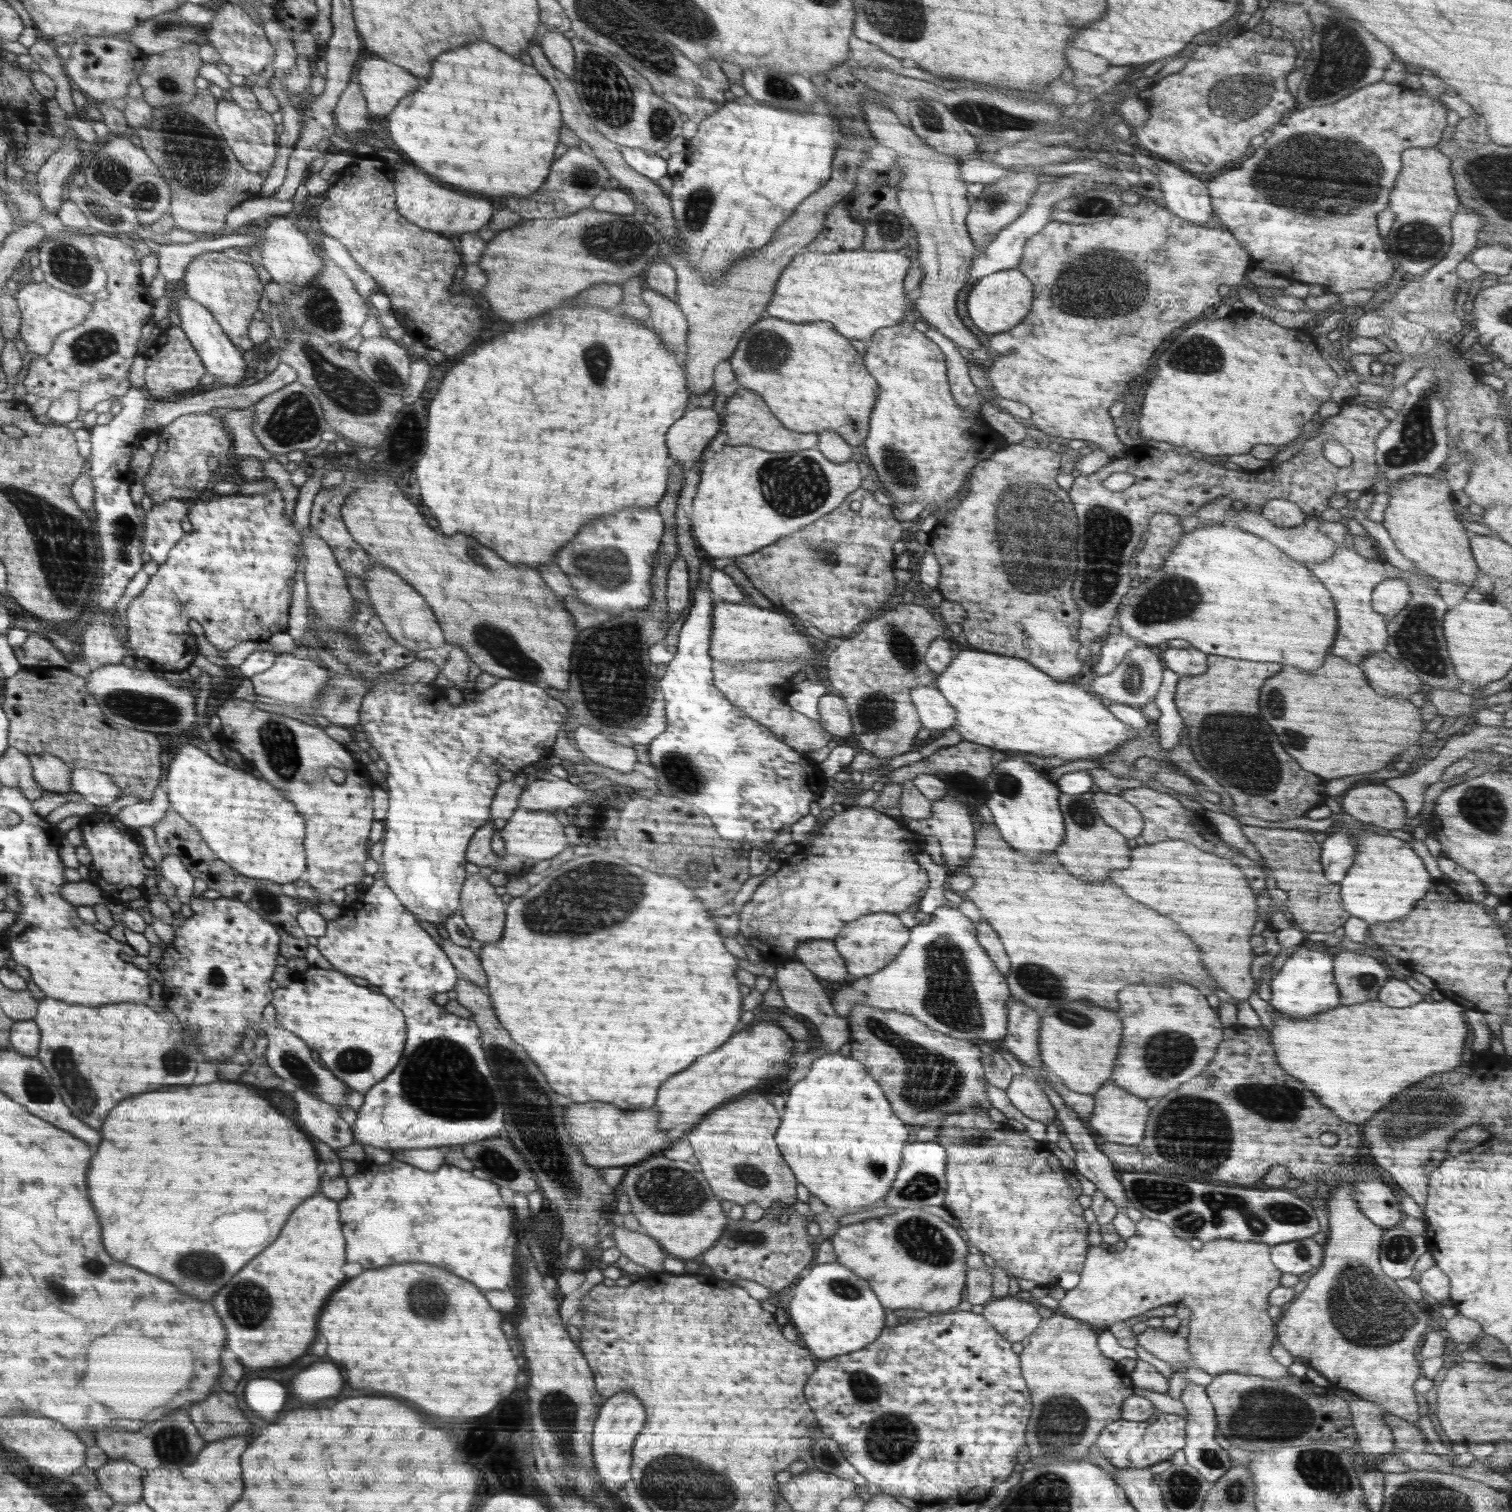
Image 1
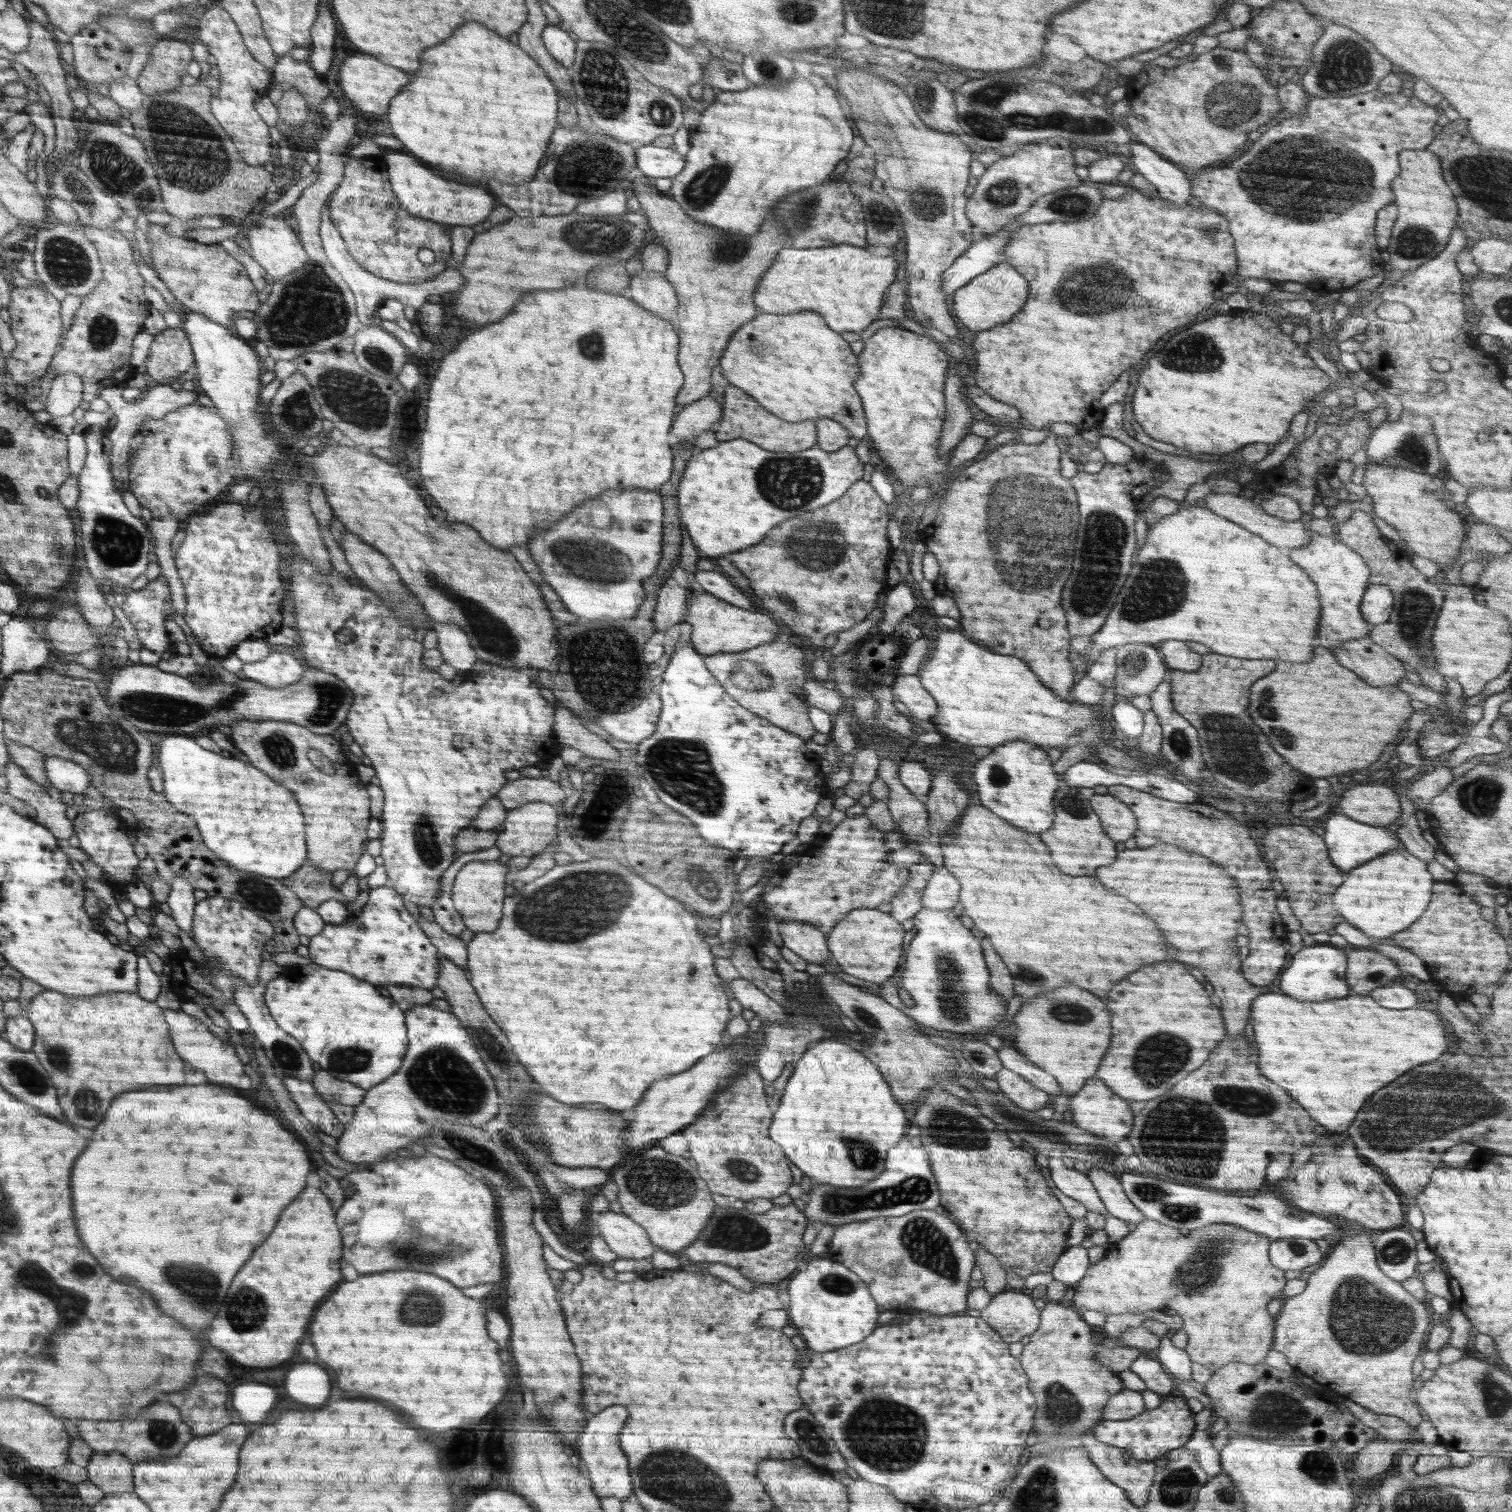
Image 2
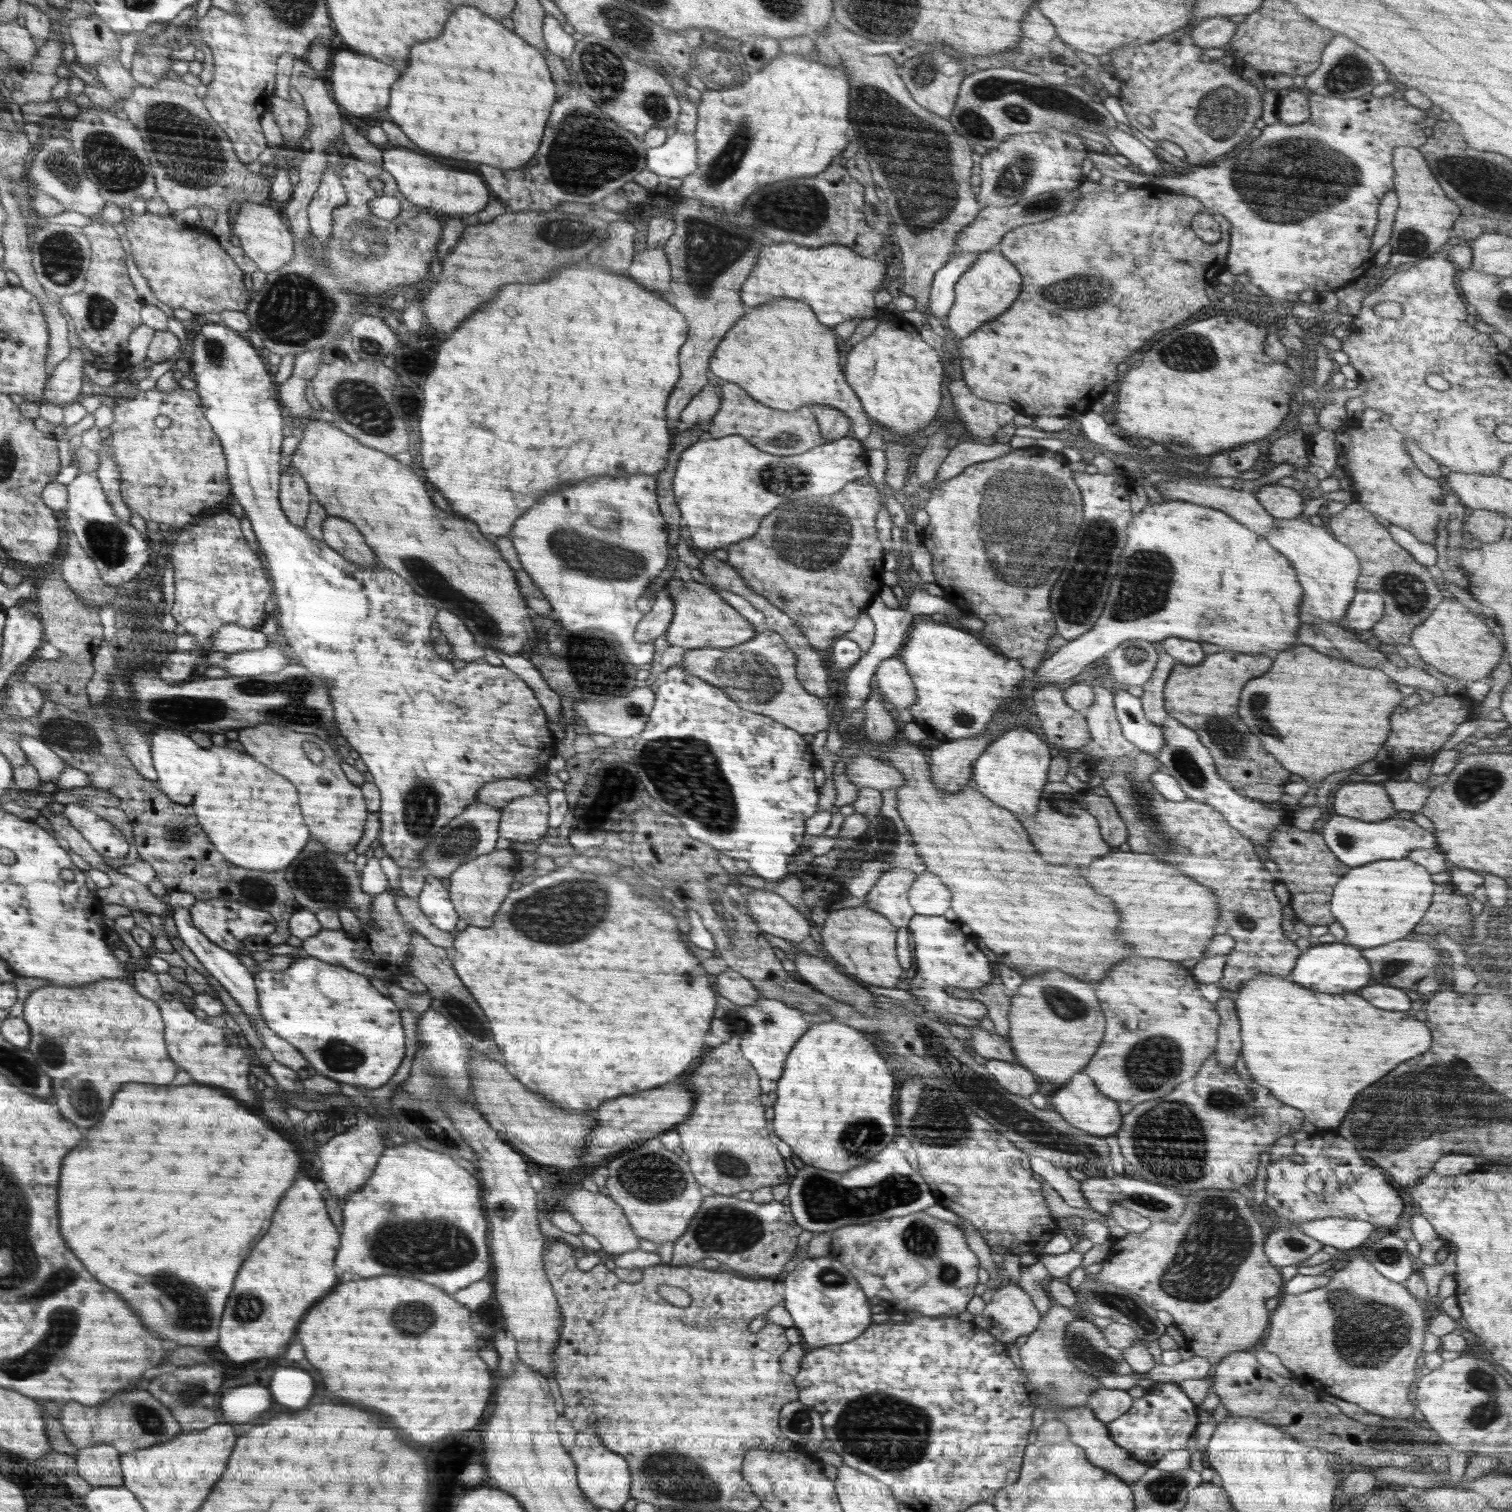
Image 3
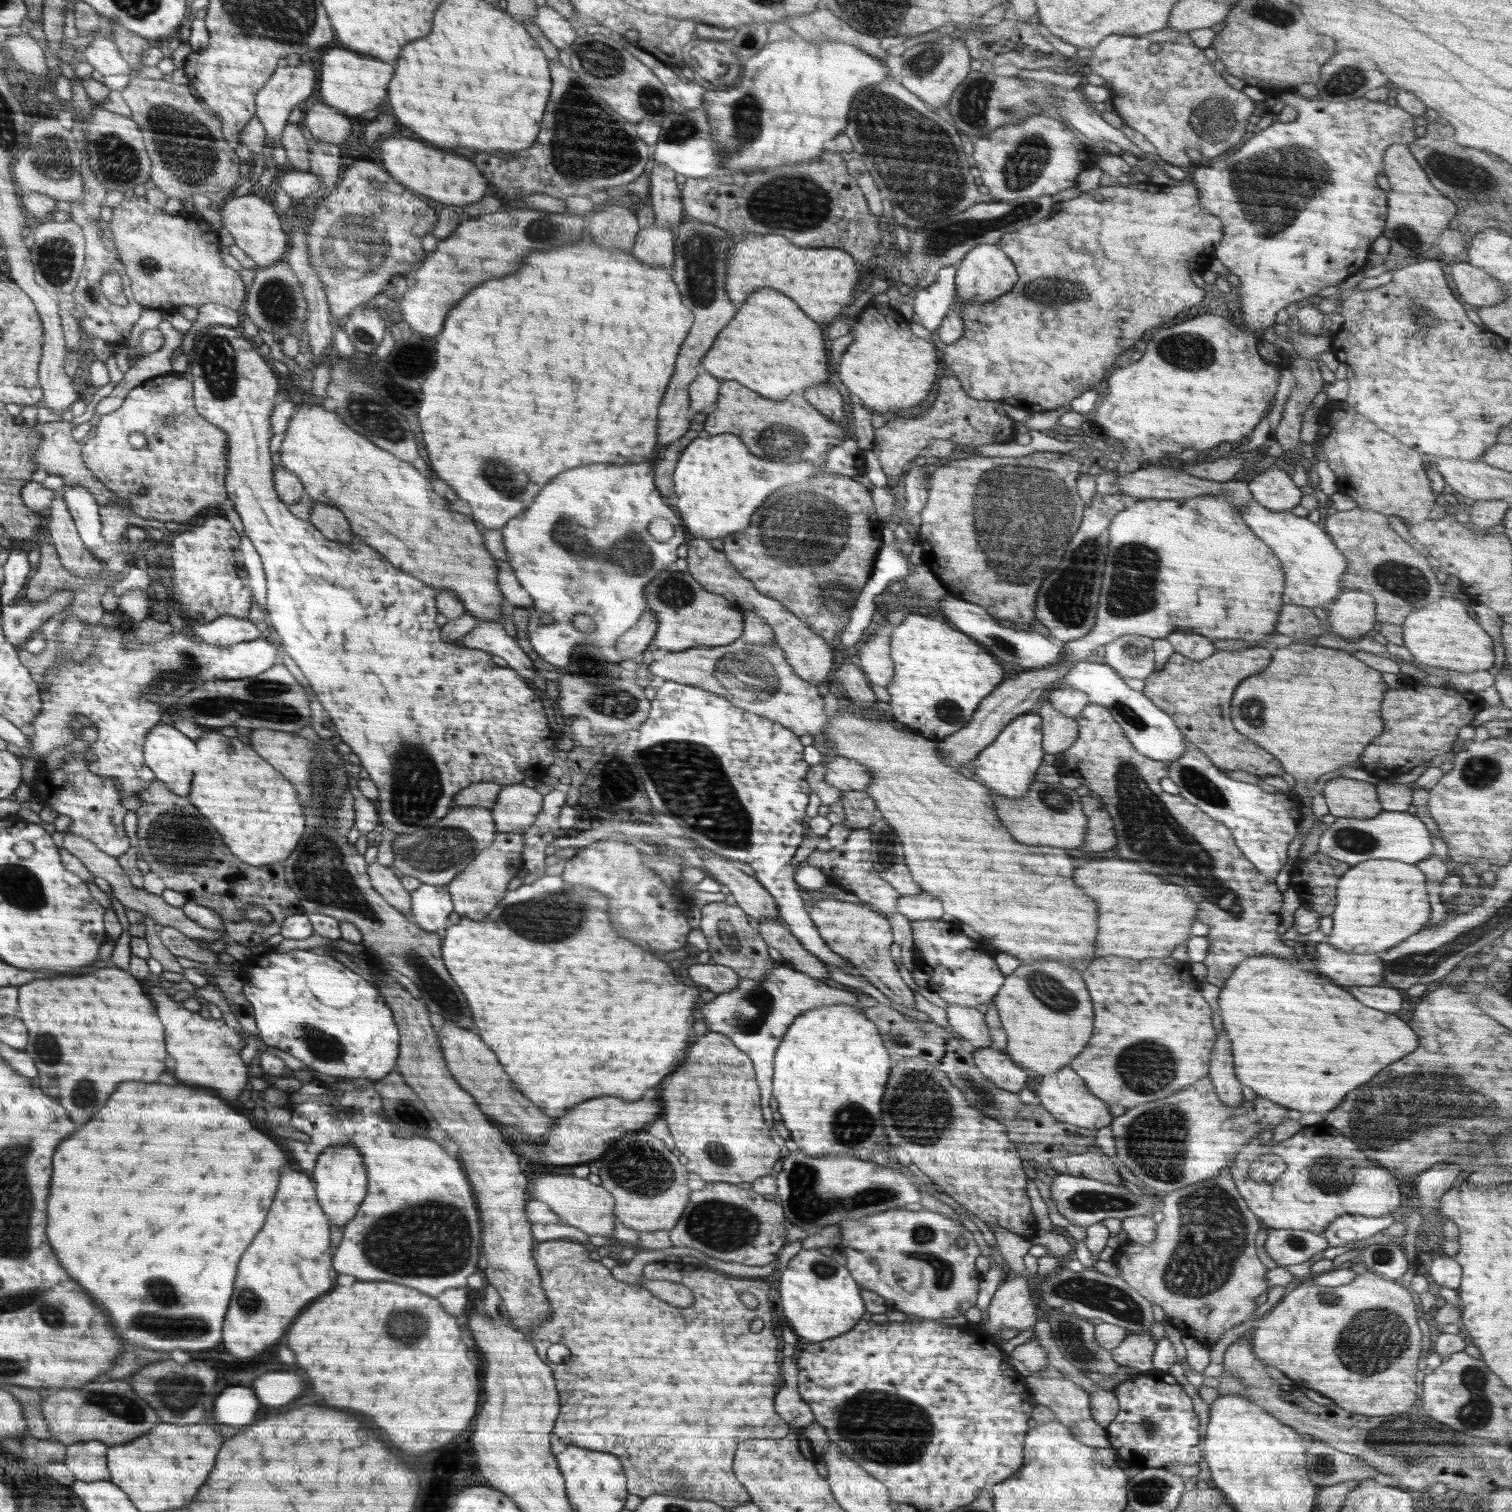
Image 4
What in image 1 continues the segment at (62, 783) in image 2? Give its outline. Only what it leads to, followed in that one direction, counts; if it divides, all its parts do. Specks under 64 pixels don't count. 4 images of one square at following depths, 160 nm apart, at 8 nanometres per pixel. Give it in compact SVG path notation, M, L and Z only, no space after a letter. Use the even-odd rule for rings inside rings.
M72 769L70 772L70 786L84 798L84 801L95 805L112 805L118 797L122 796L120 788L100 771L88 769Z

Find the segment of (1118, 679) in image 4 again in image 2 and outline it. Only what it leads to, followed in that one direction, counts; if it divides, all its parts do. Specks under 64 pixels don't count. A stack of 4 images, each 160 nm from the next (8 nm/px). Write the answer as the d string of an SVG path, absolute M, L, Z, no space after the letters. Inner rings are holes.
M1131 701L1115 703L1110 713L1117 735L1124 741L1137 739L1143 733L1143 712L1132 705Z

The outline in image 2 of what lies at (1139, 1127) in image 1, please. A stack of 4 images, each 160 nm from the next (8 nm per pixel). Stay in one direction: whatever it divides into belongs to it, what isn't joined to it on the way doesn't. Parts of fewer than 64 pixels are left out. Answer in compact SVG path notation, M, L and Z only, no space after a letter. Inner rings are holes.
M1089 1078L1085 1085L1070 1099L1069 1108L1072 1120L1074 1118L1072 1122L1078 1127L1087 1130L1089 1133L1108 1137L1113 1143L1126 1139L1130 1134L1135 1117L1130 1109L1130 1102L1112 1092L1104 1082L1100 1082L1100 1079Z

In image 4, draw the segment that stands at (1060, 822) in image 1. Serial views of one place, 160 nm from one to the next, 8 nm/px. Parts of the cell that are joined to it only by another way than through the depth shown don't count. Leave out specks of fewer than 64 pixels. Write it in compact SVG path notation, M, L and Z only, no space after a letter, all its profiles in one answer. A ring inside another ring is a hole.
M1036 706L1030 712L1017 716L1010 724L1007 724L1006 728L996 737L996 740L981 750L980 754L972 761L971 769L978 782L990 789L994 795L1002 795L1002 797L1012 800L1022 799L1028 793L1030 785L1035 782L1036 771L1042 766L1042 758L1044 758L1045 752L1043 751L1041 726L1042 717L1037 713Z

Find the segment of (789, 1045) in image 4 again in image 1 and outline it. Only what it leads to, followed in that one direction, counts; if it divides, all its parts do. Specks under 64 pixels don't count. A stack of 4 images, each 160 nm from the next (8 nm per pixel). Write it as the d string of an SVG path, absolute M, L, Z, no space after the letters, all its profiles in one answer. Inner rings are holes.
M821 1052L812 1063L808 1076L802 1082L796 1082L788 1094L790 1098L786 1102L786 1112L775 1134L775 1141L796 1180L826 1206L842 1212L861 1211L861 1208L883 1200L899 1174L902 1148L912 1138L910 1132L914 1130L911 1124L894 1116L884 1092L868 1076L867 1066L852 1059L852 1056L842 1056L840 1052Z

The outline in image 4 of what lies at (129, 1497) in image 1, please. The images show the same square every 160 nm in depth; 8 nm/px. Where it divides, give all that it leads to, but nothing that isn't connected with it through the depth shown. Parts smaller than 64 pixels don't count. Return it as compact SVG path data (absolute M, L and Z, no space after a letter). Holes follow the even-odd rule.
M100 1441L77 1442L66 1446L63 1463L72 1471L75 1479L84 1482L111 1480L107 1462L109 1447Z

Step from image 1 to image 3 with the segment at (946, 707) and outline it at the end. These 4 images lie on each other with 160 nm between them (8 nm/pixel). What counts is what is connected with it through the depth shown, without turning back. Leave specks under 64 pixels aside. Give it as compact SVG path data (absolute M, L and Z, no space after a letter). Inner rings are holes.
M899 656L883 660L876 669L876 678L880 692L885 696L890 708L909 708L917 701L912 677Z

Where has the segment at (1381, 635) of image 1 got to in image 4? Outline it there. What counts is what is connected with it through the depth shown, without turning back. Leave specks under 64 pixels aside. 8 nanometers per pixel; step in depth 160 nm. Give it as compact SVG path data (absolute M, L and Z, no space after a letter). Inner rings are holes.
M1251 500L1247 506L1241 506L1240 514L1253 533L1273 550L1282 563L1285 576L1285 589L1282 594L1284 604L1294 604L1309 609L1313 609L1315 606L1326 608L1327 604L1336 600L1339 594L1345 590L1343 584L1341 586L1341 578L1346 572L1346 557L1336 548L1329 534L1316 523L1311 522L1307 517L1296 516L1288 510L1271 511L1255 500Z

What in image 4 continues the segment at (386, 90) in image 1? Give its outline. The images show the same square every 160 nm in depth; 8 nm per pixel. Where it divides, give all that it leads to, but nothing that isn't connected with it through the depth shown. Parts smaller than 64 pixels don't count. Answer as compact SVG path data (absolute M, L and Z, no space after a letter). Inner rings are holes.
M332 48L326 54L322 52L320 66L320 94L324 102L342 114L358 116L368 110L374 110L386 98L388 82L394 74L394 68L378 58L356 54L344 48Z

